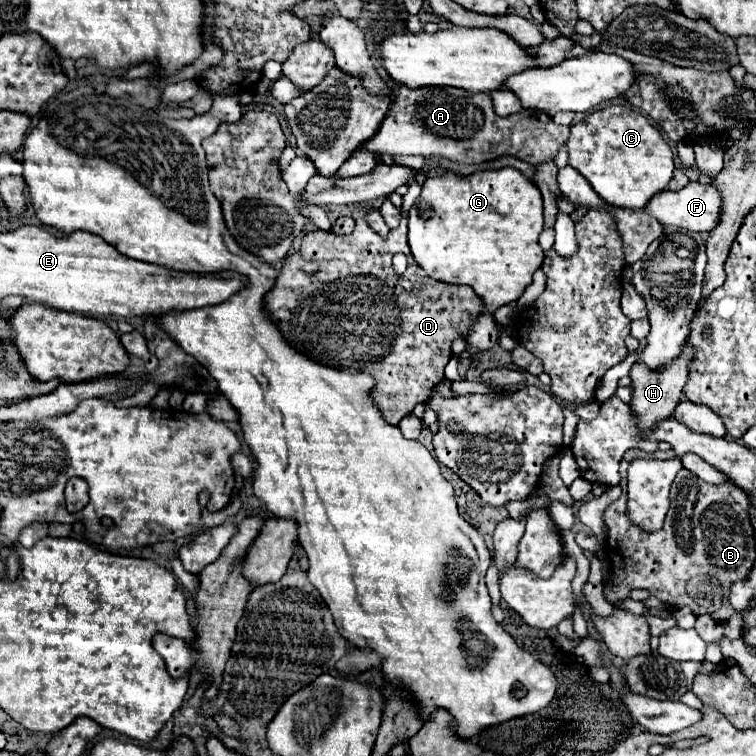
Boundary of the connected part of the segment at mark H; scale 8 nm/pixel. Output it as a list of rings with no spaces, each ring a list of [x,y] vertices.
[[[687,343],[681,351],[681,355],[669,365],[669,367],[663,367],[659,373],[653,373],[649,371],[643,363],[635,363],[633,369],[631,369],[631,385],[633,385],[633,397],[631,397],[631,411],[633,411],[633,417],[635,417],[635,423],[637,423],[637,429],[643,433],[643,435],[649,435],[655,431],[655,427],[665,421],[665,417],[673,417],[673,411],[679,403],[679,397],[681,397],[681,391],[683,391],[683,385],[687,383],[687,363],[689,359],[693,357],[693,349],[691,345]]]

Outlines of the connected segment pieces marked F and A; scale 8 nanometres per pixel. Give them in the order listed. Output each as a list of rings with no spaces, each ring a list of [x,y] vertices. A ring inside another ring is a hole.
[[[689,183],[687,187],[683,187],[681,191],[661,191],[657,193],[647,205],[645,205],[645,213],[659,219],[661,225],[667,227],[679,227],[691,233],[707,233],[711,231],[717,221],[719,221],[719,207],[721,207],[721,193],[711,187],[711,185],[703,185],[703,183]]]
[[[397,87],[393,95],[393,103],[381,121],[381,127],[375,131],[375,135],[365,141],[357,151],[373,151],[373,155],[437,155],[445,157],[449,161],[467,163],[467,165],[479,165],[483,161],[493,161],[503,155],[511,155],[517,159],[523,159],[531,165],[541,165],[553,159],[559,151],[559,147],[567,141],[569,127],[553,123],[553,119],[543,111],[523,109],[509,117],[497,117],[493,111],[493,103],[489,93],[469,93],[465,89],[455,87]]]

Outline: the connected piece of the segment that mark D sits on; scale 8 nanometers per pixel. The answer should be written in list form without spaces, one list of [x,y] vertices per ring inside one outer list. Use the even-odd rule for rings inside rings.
[[[357,219],[355,231],[349,233],[349,235],[335,235],[335,233],[319,231],[319,229],[307,233],[307,235],[303,237],[303,241],[301,241],[301,249],[295,251],[295,253],[291,253],[291,255],[287,255],[287,257],[283,259],[283,267],[281,267],[277,279],[275,279],[273,289],[269,289],[269,291],[265,293],[263,305],[265,305],[265,311],[267,311],[267,315],[271,317],[271,321],[273,321],[273,323],[279,327],[279,331],[283,333],[285,341],[289,341],[289,343],[291,343],[299,353],[303,353],[307,359],[311,359],[311,361],[315,361],[315,363],[321,363],[321,365],[329,365],[329,367],[333,367],[333,369],[343,369],[343,371],[369,371],[369,373],[373,373],[373,377],[377,379],[377,385],[375,385],[371,397],[373,397],[373,401],[377,403],[379,411],[383,413],[383,419],[385,419],[387,423],[391,423],[391,425],[399,425],[399,421],[401,421],[405,415],[409,415],[419,401],[427,401],[427,399],[431,397],[433,387],[443,379],[443,369],[445,369],[445,365],[449,363],[449,359],[451,359],[451,355],[453,355],[453,353],[451,353],[451,343],[453,343],[455,339],[459,339],[459,337],[461,337],[461,339],[467,339],[471,325],[477,321],[477,317],[481,317],[481,313],[483,313],[483,309],[485,309],[485,307],[483,307],[483,301],[479,299],[479,295],[475,295],[475,291],[473,291],[471,287],[467,287],[467,285],[447,285],[447,283],[435,281],[435,279],[431,279],[431,277],[425,275],[425,271],[415,263],[415,259],[413,259],[413,255],[411,255],[411,251],[409,251],[409,245],[407,245],[407,221],[401,221],[399,227],[389,233],[387,239],[381,239],[375,231],[371,231],[371,227],[369,227],[369,223],[367,223],[365,219]],[[395,253],[405,253],[405,255],[409,257],[409,267],[407,267],[407,273],[405,273],[405,275],[397,275],[397,273],[393,271],[391,257],[393,257]],[[399,279],[409,279],[409,281],[413,283],[413,289],[411,289],[411,291],[405,291],[405,289],[401,287]]]

